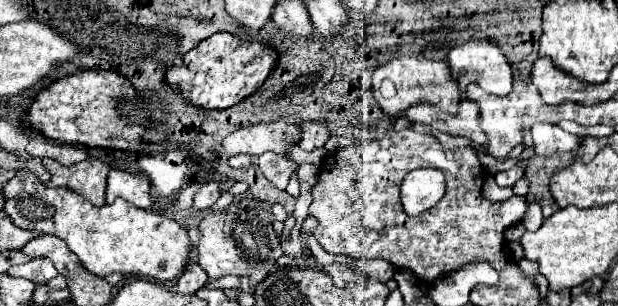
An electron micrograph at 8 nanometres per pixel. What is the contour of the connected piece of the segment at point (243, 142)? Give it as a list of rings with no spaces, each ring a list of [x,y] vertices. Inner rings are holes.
[[[277,120],[277,122],[261,122],[249,128],[239,128],[223,140],[223,148],[229,156],[235,154],[263,154],[273,150],[277,154],[285,154],[291,142],[299,142],[301,126]]]

